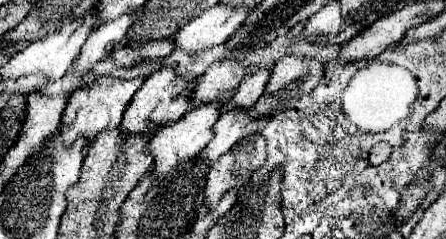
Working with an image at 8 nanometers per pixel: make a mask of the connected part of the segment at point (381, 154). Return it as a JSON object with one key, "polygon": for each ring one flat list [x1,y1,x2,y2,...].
{"polygon":[[379,142,371,148,371,154,369,154,369,162,371,166,379,166,383,164,385,160,389,160,391,156,391,144,389,142]]}

